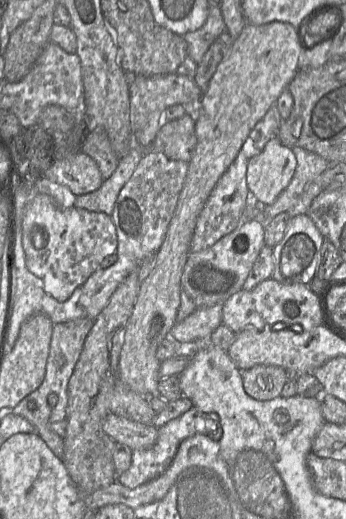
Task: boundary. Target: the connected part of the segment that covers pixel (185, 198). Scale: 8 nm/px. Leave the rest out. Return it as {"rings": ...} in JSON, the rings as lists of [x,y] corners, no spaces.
{"rings":[[[280,21],[263,25],[248,24],[241,35],[232,41],[228,54],[219,64],[207,89],[203,92],[199,104],[195,110],[191,110],[196,121],[197,146],[188,165],[187,177],[165,239],[155,254],[153,269],[141,282],[136,302],[123,334],[119,354],[118,380],[142,396],[149,398],[157,394],[158,382],[161,378],[159,373],[161,361],[156,355],[157,348],[178,322],[181,278],[185,263],[191,253],[191,242],[198,217],[219,179],[236,159],[252,129],[275,105],[279,96],[287,89],[302,67],[304,49],[299,30],[291,24]]]}

